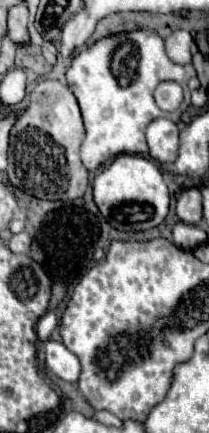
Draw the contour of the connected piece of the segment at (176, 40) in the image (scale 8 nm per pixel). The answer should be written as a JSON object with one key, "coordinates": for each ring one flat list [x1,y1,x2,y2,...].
{"coordinates":[[177,29,173,31,167,39,165,39,165,49,167,49,167,55,171,57,171,61,175,63,189,63,191,61,191,43,193,43,193,37,189,31,185,29]]}

